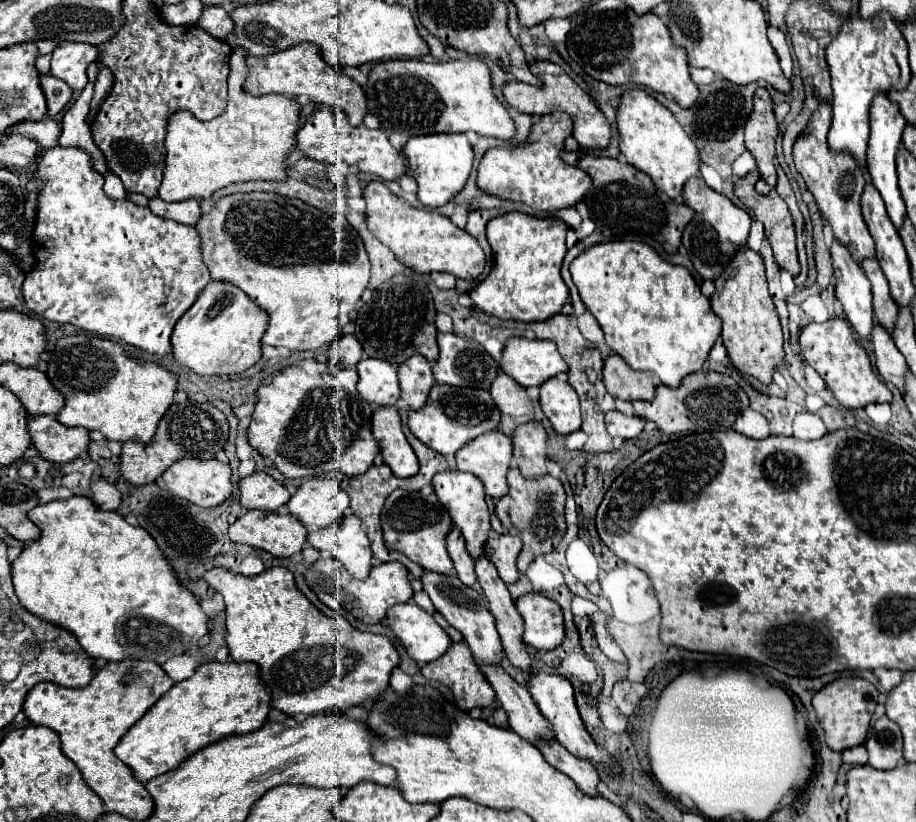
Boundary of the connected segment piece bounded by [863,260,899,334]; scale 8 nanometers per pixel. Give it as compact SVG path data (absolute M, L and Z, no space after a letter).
M865 260L863 262L863 270L871 282L871 290L873 290L873 310L875 310L875 318L877 322L891 334L895 328L895 320L897 320L897 304L893 302L891 294L889 294L889 284L887 278L883 276L877 260Z

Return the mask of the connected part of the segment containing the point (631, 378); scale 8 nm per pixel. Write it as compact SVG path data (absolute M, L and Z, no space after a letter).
M611 354L603 366L603 382L607 392L613 398L621 398L627 402L633 400L653 400L655 396L655 378L651 372L635 372L631 370L623 358Z

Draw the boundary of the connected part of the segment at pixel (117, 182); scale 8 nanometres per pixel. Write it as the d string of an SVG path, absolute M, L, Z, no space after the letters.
M108 172L104 175L104 178L103 189L107 196L115 200L126 198L128 192L125 190L121 179L116 174Z

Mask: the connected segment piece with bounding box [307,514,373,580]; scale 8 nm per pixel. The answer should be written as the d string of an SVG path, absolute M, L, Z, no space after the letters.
M351 514L331 524L329 528L307 534L307 542L319 552L329 552L337 558L351 576L365 580L371 572L371 544L363 522Z

